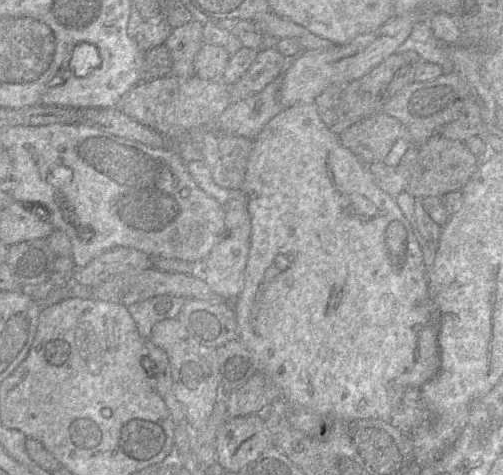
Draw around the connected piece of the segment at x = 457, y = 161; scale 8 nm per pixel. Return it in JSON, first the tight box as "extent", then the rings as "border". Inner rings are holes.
{"extent":[406,133,480,198],"border":[[[441,133],[430,137],[421,145],[414,171],[406,192],[414,198],[442,197],[446,193],[461,191],[479,166],[480,160],[462,141],[445,138]]]}

